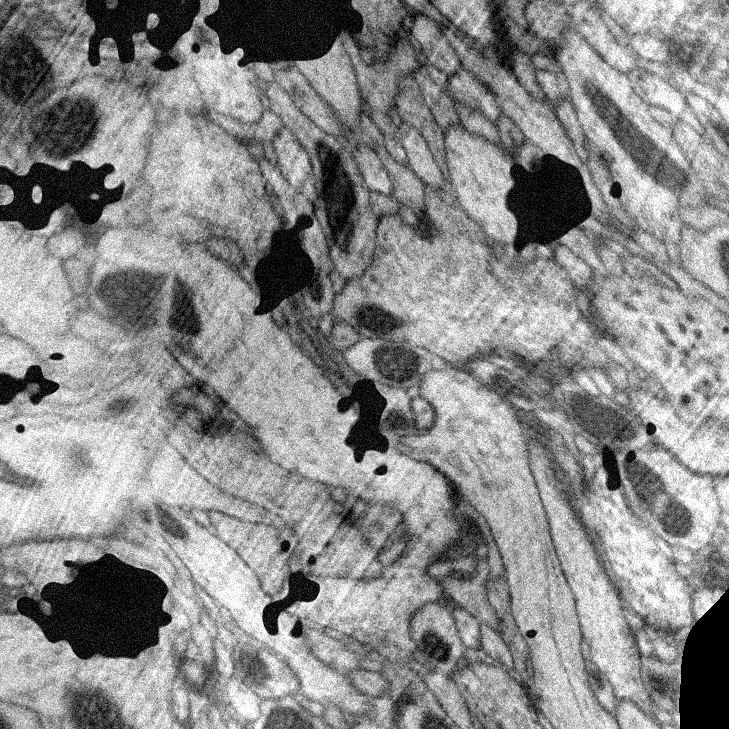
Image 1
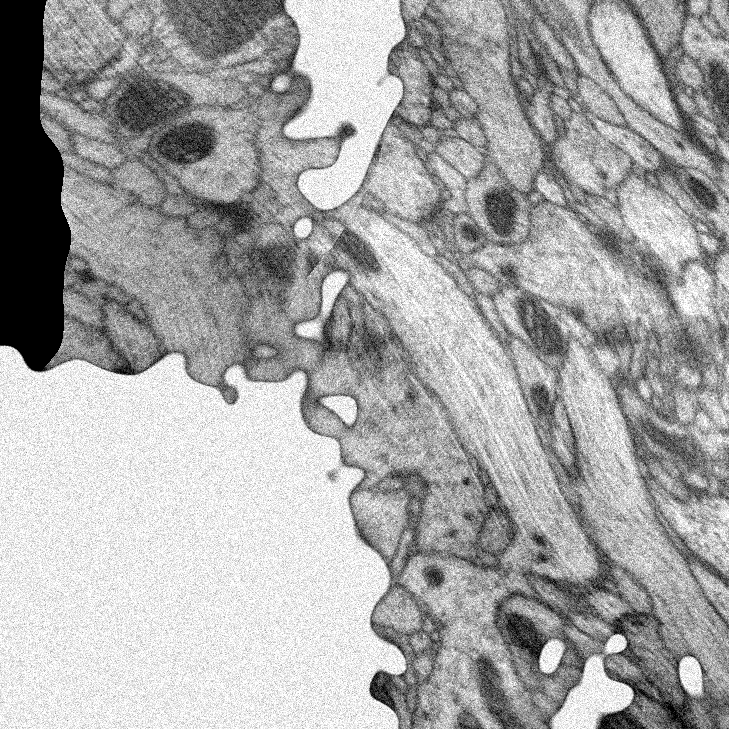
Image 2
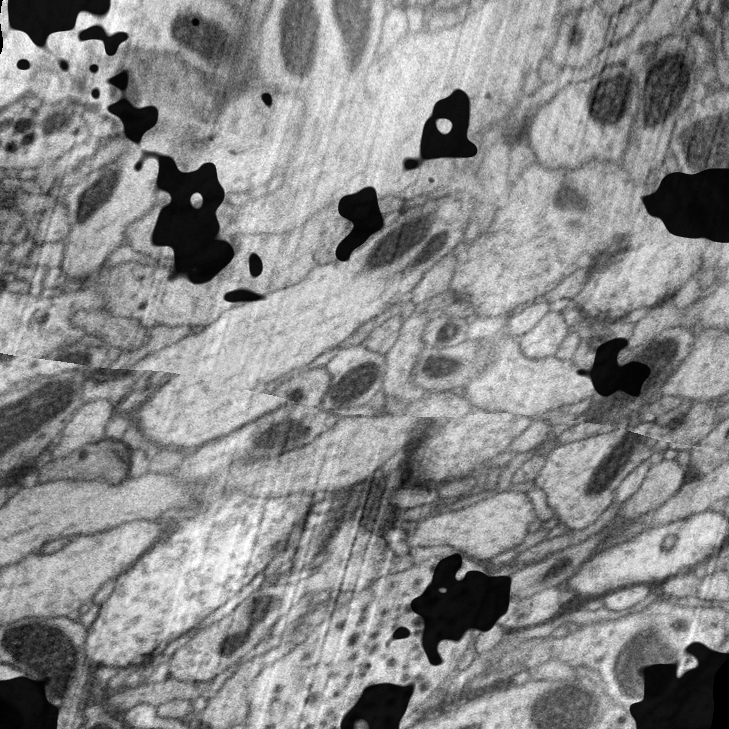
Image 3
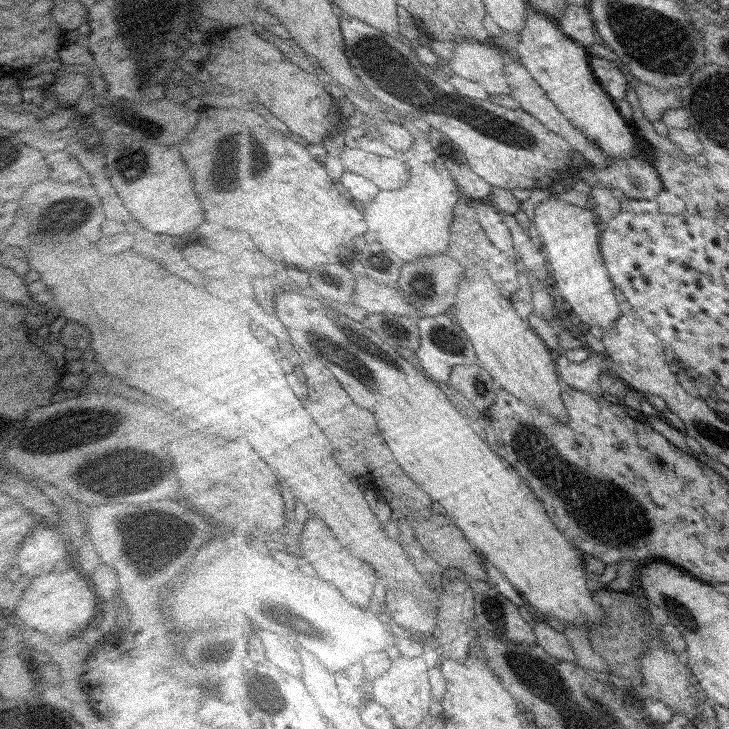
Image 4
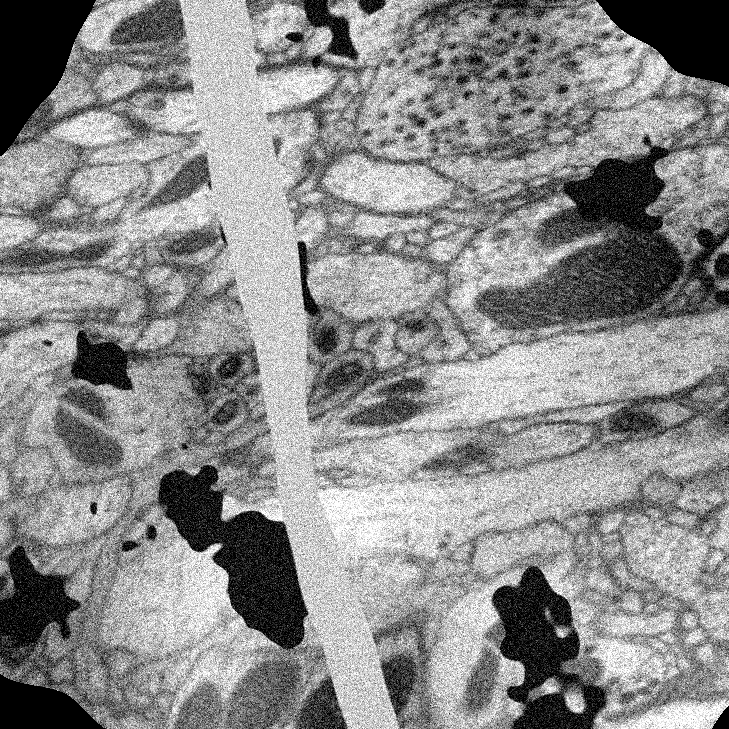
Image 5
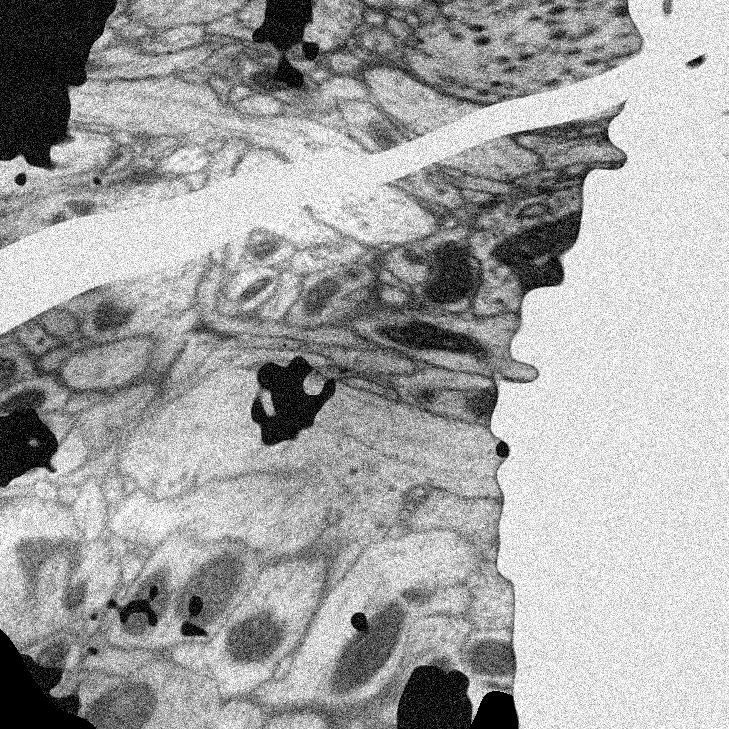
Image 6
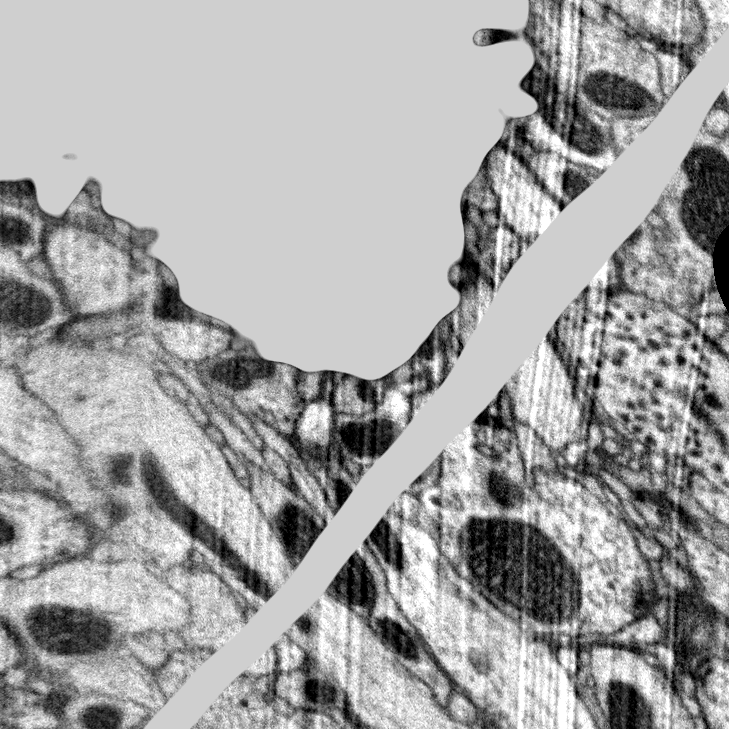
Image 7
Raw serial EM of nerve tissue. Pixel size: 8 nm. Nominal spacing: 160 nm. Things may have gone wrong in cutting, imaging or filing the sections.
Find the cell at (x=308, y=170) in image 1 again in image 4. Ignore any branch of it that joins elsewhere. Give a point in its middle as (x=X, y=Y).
(x=392, y=174)

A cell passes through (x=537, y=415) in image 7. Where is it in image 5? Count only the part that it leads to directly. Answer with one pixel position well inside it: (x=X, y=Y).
(x=359, y=177)

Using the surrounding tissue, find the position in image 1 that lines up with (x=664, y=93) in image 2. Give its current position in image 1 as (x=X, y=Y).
(x=501, y=36)

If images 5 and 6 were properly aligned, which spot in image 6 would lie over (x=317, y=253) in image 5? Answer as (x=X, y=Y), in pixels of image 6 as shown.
(x=323, y=125)

